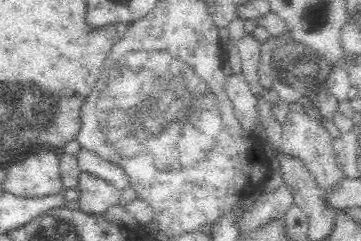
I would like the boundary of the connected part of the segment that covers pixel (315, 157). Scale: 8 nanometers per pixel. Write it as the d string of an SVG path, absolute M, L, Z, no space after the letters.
M301 100L291 102L288 106L289 113L287 113L285 121L280 123L281 139L276 153L280 157L287 157L288 155L288 157L296 157L296 159L303 161L309 173L316 178L316 183L320 189L322 191L328 190L339 178L344 176L339 167L335 165L332 137L319 119L307 114Z

